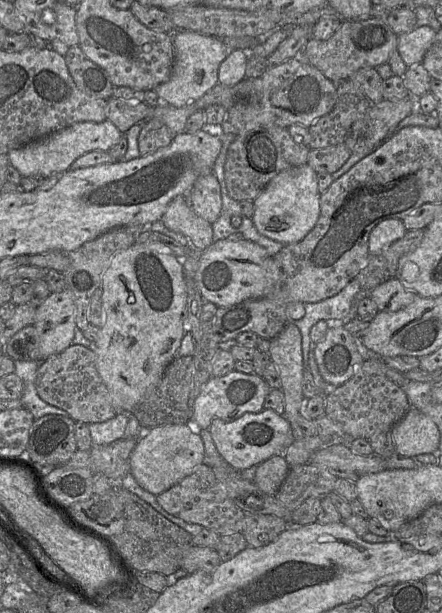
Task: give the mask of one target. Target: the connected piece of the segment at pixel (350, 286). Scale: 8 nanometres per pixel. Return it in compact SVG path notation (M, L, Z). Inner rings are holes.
M353 279L336 295L316 303L304 303L305 315L300 320L292 321L300 330L302 336L302 354L304 368L309 366L315 385L325 394L331 394L338 386L326 382L319 373L314 358L315 343L310 339L311 327L320 320L347 320L352 315L352 302L361 290L360 283Z

